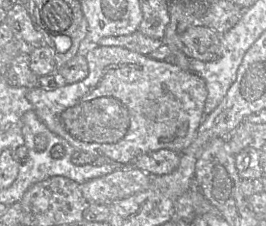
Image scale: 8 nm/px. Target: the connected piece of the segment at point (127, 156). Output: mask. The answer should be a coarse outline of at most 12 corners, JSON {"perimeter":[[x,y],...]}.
{"perimeter":[[119,46],[26,94],[52,133],[116,170],[181,154],[203,78]]}

